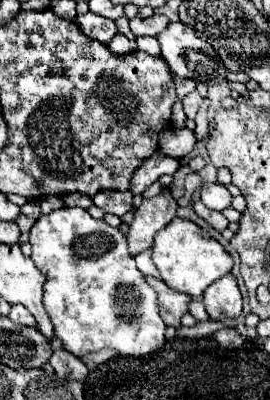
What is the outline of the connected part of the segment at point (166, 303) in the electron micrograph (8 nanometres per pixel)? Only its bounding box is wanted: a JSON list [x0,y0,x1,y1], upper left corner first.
[146,276,190,328]

